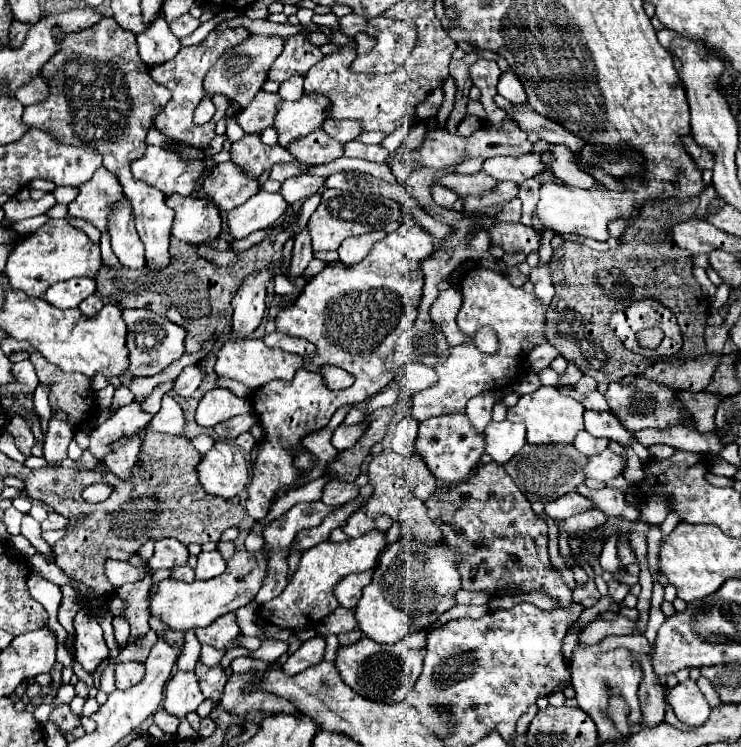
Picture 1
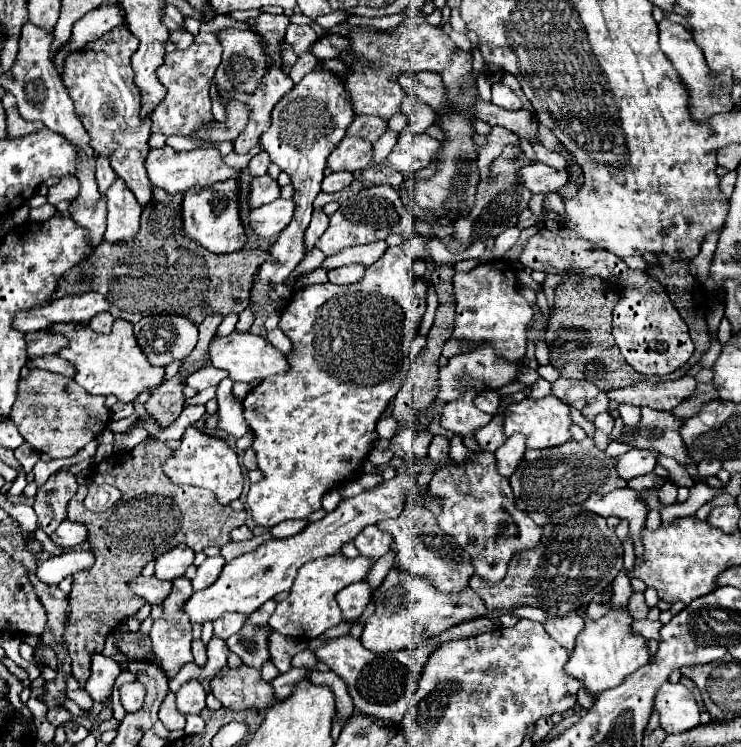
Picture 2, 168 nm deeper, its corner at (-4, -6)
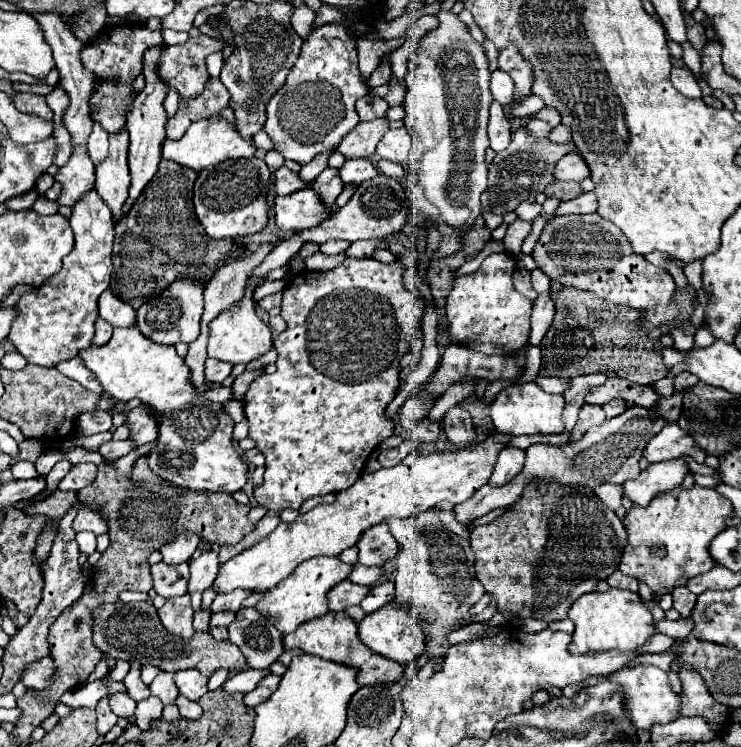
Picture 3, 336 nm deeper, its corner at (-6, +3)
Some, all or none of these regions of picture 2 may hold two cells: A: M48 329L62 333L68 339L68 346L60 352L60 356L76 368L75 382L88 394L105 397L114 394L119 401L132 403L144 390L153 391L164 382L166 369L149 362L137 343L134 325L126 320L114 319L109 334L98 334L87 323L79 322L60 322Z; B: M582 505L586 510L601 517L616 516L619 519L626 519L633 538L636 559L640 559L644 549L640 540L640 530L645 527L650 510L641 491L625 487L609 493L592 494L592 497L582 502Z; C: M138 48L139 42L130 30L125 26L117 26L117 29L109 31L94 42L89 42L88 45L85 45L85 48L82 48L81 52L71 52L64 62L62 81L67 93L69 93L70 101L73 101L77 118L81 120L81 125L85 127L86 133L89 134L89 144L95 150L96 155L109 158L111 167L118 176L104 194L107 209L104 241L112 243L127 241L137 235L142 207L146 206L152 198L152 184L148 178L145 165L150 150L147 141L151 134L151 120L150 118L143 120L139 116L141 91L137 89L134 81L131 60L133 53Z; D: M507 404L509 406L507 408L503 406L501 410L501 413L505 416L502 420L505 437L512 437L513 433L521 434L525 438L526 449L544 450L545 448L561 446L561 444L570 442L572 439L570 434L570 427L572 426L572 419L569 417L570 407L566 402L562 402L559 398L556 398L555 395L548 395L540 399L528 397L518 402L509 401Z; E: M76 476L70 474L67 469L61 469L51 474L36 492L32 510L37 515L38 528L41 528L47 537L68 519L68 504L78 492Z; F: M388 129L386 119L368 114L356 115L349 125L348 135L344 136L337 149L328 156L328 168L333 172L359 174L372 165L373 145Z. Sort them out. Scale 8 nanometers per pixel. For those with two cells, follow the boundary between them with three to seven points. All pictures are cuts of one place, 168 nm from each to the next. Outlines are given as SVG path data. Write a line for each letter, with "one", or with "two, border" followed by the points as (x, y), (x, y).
A: one
B: one
C: two, border (118, 177), (134, 195), (141, 207)
D: one
E: one
F: two, border (348, 135), (362, 137), (373, 143)

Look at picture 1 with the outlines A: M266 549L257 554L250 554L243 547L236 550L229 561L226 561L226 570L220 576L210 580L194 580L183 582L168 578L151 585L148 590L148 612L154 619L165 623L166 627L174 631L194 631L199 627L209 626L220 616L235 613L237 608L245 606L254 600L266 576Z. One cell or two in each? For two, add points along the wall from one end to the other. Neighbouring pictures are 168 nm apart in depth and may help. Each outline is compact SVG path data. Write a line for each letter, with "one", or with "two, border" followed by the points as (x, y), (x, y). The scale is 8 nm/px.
A: one

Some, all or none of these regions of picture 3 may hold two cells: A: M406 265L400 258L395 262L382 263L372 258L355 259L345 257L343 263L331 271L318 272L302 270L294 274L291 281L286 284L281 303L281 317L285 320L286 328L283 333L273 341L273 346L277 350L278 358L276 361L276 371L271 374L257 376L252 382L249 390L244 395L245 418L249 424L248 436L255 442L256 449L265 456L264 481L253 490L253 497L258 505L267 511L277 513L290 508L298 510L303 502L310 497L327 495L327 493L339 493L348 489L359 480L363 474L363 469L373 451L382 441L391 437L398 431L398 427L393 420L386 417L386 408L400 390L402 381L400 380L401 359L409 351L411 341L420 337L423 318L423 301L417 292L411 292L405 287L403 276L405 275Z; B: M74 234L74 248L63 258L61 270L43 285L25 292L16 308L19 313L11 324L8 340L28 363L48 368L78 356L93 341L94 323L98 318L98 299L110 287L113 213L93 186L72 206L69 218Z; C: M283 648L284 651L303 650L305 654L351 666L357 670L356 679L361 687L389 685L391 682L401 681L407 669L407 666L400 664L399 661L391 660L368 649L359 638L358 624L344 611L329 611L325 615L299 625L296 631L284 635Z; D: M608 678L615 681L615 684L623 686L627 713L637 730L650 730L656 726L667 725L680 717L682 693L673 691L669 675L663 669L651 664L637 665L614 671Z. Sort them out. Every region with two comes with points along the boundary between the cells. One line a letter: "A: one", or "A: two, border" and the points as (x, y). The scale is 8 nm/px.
A: one
B: one
C: one
D: one

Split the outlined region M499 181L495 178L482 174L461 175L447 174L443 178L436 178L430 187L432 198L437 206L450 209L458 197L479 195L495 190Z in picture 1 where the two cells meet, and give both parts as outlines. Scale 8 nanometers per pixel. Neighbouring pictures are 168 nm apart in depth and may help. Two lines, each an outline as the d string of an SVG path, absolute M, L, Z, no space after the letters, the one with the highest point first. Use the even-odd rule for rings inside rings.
M481 171L478 174L461 175L461 174L447 174L443 178L436 178L432 182L430 189L434 186L441 186L456 192L458 197L479 195L489 193L495 190L499 184L499 181L495 178L482 174Z
M434 186L431 190L431 194L434 203L445 209L450 209L458 199L456 192L452 192L452 190L448 190L447 188L441 186Z

